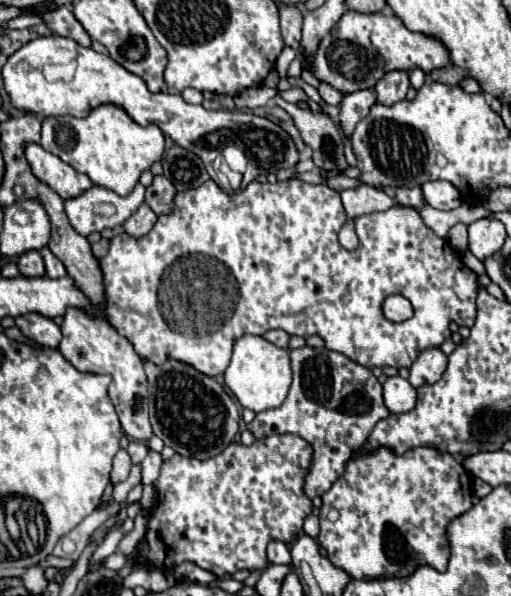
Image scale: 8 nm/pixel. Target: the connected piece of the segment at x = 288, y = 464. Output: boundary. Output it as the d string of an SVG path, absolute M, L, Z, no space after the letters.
M271 435L271 437L263 437L263 441L257 439L253 445L243 445L239 441L233 441L231 445L227 445L227 449L223 449L223 453L219 453L215 457L209 457L207 461L199 461L199 459L193 459L193 457L179 457L179 453L175 453L171 459L163 461L163 465L161 465L161 475L155 481L155 489L159 493L159 503L151 509L149 523L147 523L147 529L145 529L145 537L137 543L137 549L131 555L127 555L127 559L135 557L139 565L151 565L151 567L155 567L159 571L171 571L175 565L181 565L183 561L189 561L189 563L199 565L201 569L207 569L207 571L215 573L217 577L233 575L239 569L249 569L249 571L263 569L265 567L267 543L269 541L293 543L295 537L299 537L299 533L303 531L305 517L313 509L311 499L303 493L305 477L307 477L307 473L311 469L311 457L313 457L311 445L307 445L307 441L303 441L303 437L299 437L299 435Z

